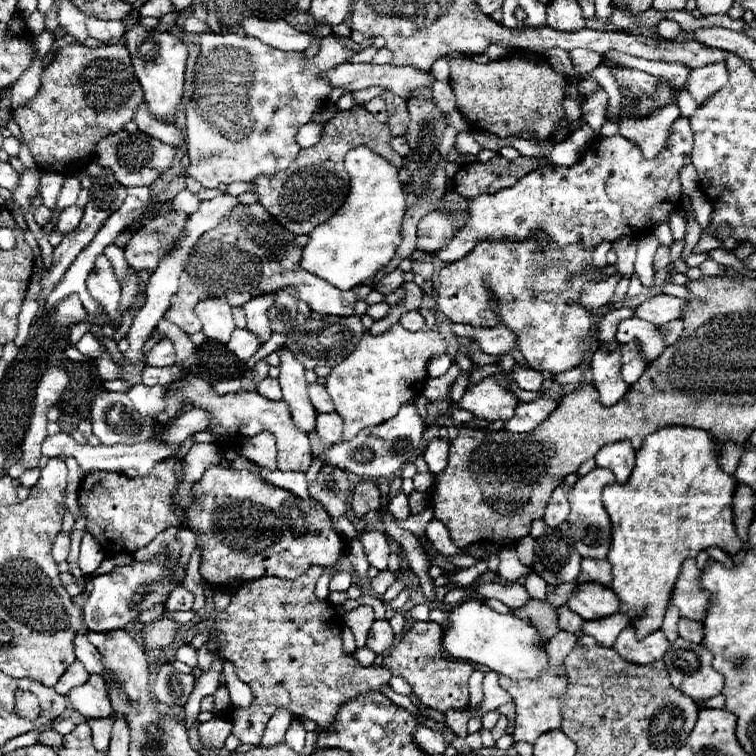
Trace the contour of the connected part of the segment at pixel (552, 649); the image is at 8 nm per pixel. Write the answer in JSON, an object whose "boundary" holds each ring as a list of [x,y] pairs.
{"boundary":[[[558,631],[550,641],[546,641],[544,651],[548,655],[548,667],[544,669],[544,675],[540,675],[540,679],[512,681],[512,679],[506,679],[504,675],[500,675],[500,687],[506,689],[508,695],[512,697],[512,701],[516,703],[516,731],[514,731],[516,735],[512,735],[512,739],[516,743],[518,741],[534,743],[542,733],[548,733],[548,731],[560,727],[560,723],[562,723],[560,695],[566,691],[566,685],[568,685],[566,671],[564,671],[564,659],[574,649],[576,639],[578,637],[568,631]]]}

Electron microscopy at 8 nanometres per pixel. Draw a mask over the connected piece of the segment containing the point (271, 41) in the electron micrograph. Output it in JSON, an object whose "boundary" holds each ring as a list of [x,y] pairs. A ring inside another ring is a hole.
{"boundary":[[[246,17],[242,21],[242,29],[252,35],[262,39],[264,43],[284,49],[284,51],[306,51],[310,45],[320,45],[320,37],[296,31],[292,25],[286,21],[266,21],[258,17]]]}

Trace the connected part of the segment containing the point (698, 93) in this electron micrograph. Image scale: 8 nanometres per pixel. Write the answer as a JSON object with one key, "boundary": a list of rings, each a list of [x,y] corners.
{"boundary":[[[726,63],[704,65],[698,69],[692,69],[688,79],[688,91],[694,95],[698,103],[704,103],[704,99],[714,95],[718,89],[722,89],[726,81],[728,81]]]}

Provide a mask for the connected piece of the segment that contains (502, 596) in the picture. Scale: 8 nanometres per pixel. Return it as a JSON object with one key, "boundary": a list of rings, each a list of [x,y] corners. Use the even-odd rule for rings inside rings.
{"boundary":[[[490,581],[490,583],[474,583],[476,593],[484,595],[484,599],[498,599],[504,605],[508,605],[510,609],[522,607],[530,601],[524,585],[520,583],[498,583],[498,581]]]}

